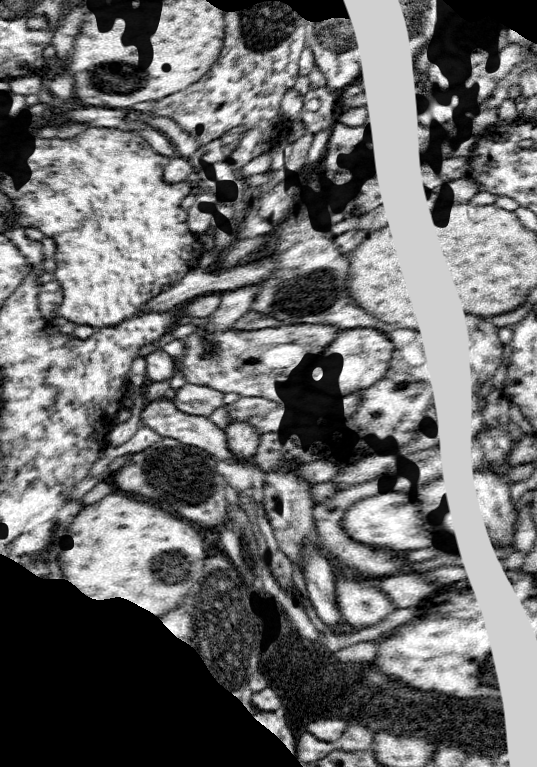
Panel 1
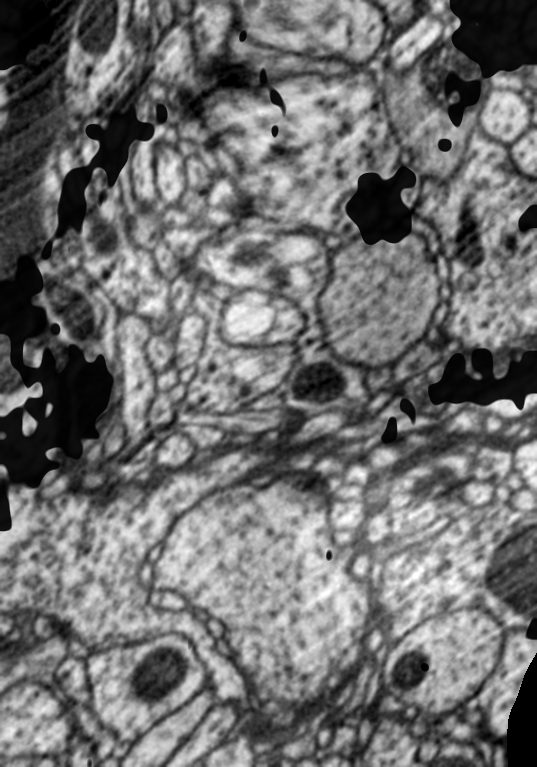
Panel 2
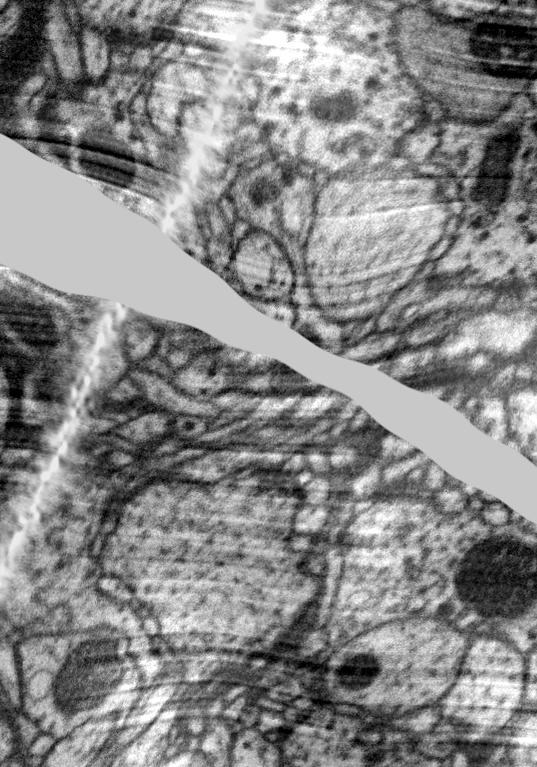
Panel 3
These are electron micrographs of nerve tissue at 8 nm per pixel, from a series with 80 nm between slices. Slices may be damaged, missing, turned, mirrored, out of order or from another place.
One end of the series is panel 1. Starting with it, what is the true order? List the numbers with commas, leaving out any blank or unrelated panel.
1, 2, 3

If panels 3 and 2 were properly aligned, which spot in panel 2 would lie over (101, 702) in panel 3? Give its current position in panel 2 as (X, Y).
(177, 698)

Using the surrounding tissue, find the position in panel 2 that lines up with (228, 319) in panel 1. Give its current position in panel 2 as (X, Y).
(264, 416)

